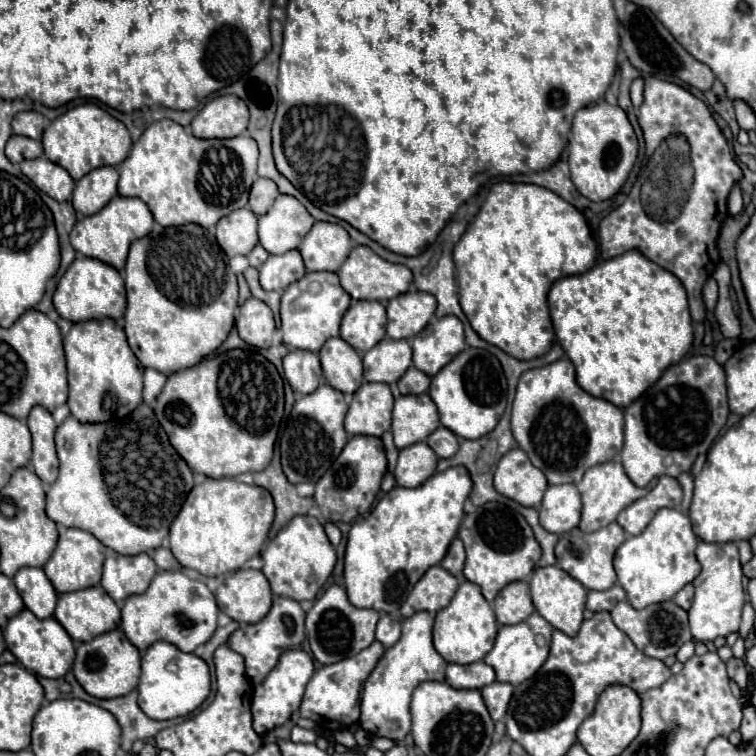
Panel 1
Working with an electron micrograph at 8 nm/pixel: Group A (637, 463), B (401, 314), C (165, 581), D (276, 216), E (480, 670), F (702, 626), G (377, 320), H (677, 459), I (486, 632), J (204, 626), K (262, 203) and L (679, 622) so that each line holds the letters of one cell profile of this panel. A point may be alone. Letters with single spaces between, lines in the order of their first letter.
A H
B
C J
D
E
F
G
I
K
L

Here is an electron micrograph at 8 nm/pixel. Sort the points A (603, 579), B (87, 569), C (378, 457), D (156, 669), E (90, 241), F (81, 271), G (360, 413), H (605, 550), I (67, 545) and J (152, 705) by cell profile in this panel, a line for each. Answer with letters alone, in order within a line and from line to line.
A H
B I
C
D J
E
F
G

